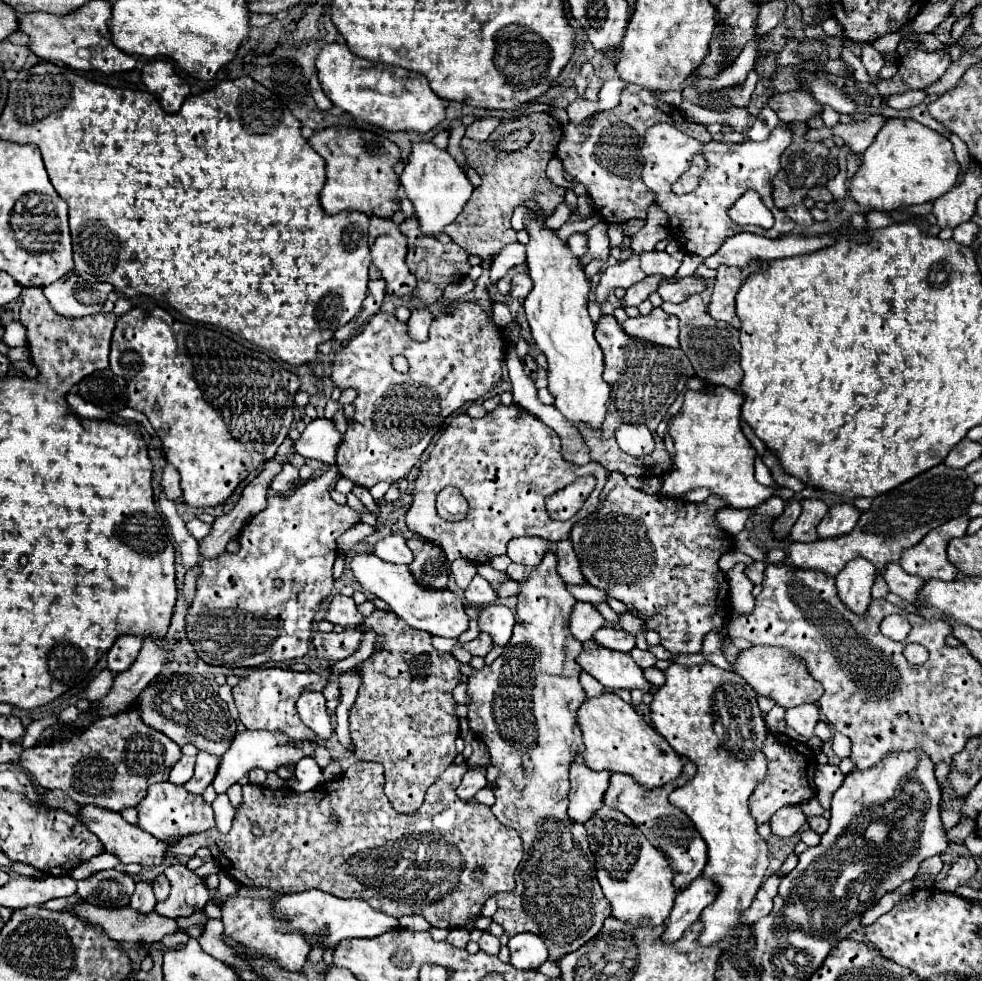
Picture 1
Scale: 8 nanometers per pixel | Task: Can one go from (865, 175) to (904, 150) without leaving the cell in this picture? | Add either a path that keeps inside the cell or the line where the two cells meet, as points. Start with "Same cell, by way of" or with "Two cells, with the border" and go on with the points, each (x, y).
Same cell, by way of (892, 163)

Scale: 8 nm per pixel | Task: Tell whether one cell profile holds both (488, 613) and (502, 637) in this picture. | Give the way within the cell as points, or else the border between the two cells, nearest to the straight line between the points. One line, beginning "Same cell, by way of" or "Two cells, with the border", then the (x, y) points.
Same cell, by way of (497, 622)

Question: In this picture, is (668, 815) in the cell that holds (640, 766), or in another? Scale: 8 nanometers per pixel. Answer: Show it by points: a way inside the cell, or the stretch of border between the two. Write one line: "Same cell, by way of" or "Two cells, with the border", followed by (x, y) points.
Two cells, with the border (612, 774), (626, 773), (632, 775), (636, 778), (637, 783), (648, 788), (660, 787), (677, 780)

